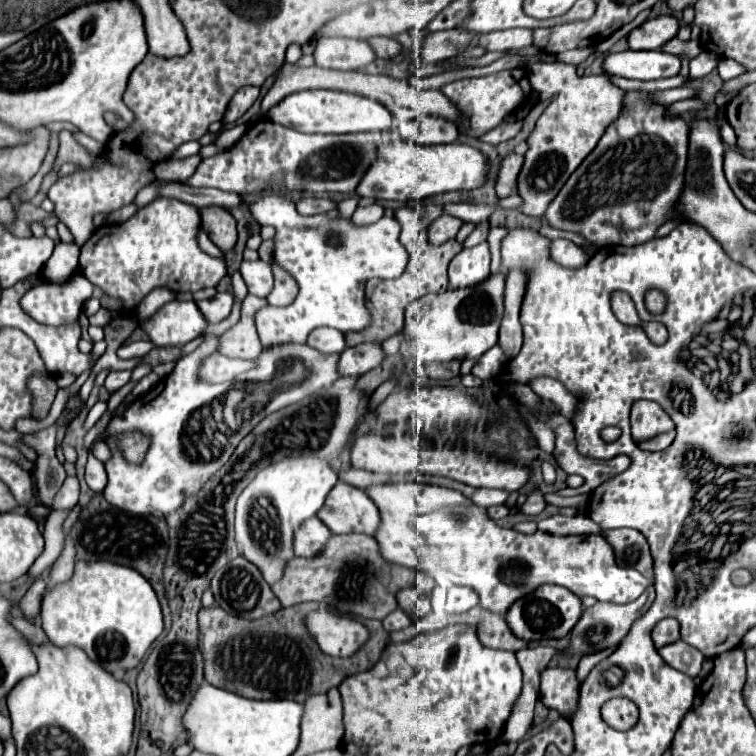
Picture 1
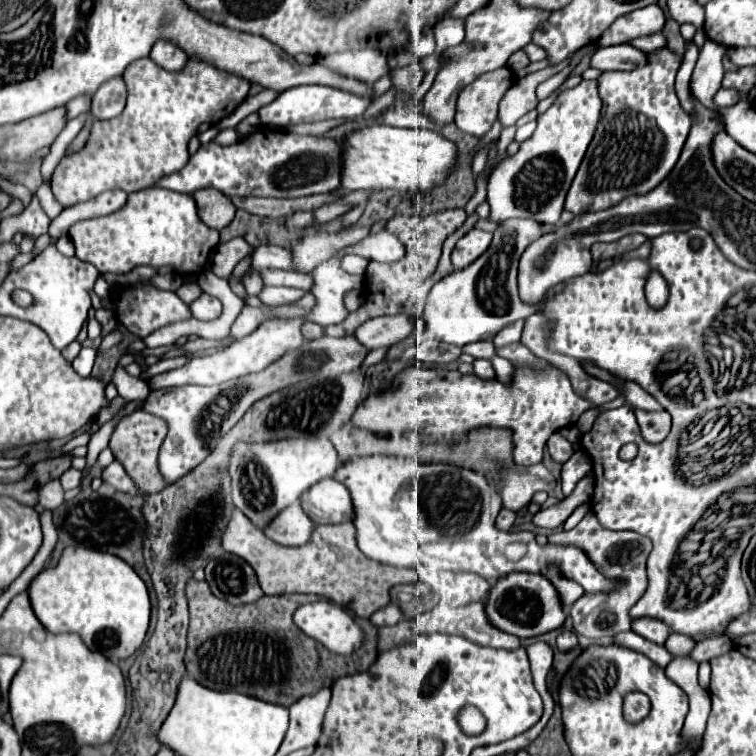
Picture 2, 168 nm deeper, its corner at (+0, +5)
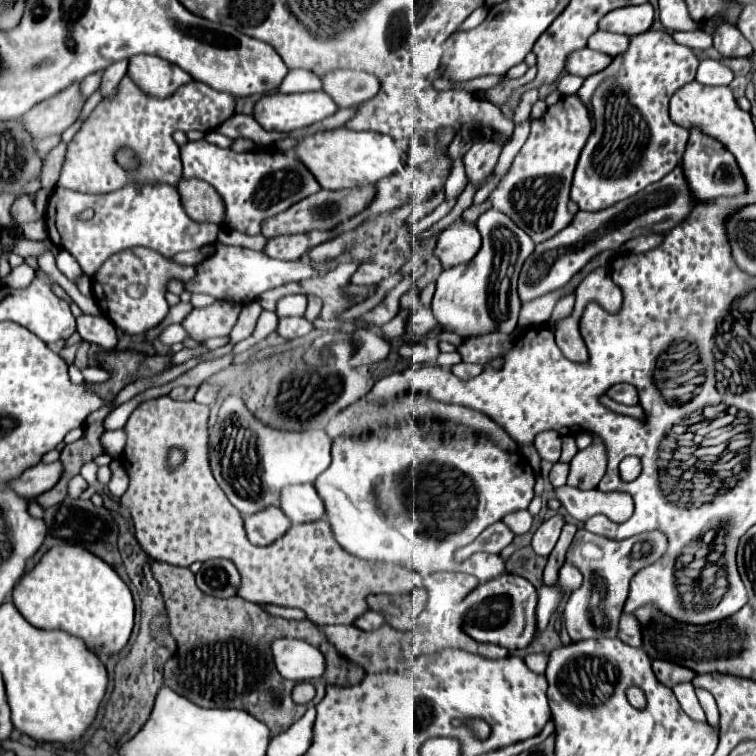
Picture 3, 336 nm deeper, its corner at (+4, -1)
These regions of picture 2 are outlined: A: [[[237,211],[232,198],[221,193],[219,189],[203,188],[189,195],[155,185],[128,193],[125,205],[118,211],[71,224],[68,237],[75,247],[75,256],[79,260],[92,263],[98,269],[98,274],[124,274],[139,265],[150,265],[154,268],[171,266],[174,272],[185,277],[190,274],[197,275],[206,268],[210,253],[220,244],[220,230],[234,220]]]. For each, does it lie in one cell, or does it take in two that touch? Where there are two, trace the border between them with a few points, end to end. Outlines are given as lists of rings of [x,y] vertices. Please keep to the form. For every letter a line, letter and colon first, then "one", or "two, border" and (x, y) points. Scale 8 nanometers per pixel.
A: two, border (192, 195), (198, 216), (208, 226), (219, 231)

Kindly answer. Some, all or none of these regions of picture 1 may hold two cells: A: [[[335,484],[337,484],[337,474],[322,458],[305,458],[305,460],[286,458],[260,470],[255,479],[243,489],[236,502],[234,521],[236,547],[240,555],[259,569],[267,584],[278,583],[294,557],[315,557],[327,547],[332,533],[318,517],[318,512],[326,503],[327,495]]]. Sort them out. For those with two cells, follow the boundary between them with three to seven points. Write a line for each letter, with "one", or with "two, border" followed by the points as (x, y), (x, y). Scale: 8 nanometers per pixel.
A: two, border (317, 515), (315, 514), (307, 519), (295, 531), (293, 538), (293, 552), (295, 556)

